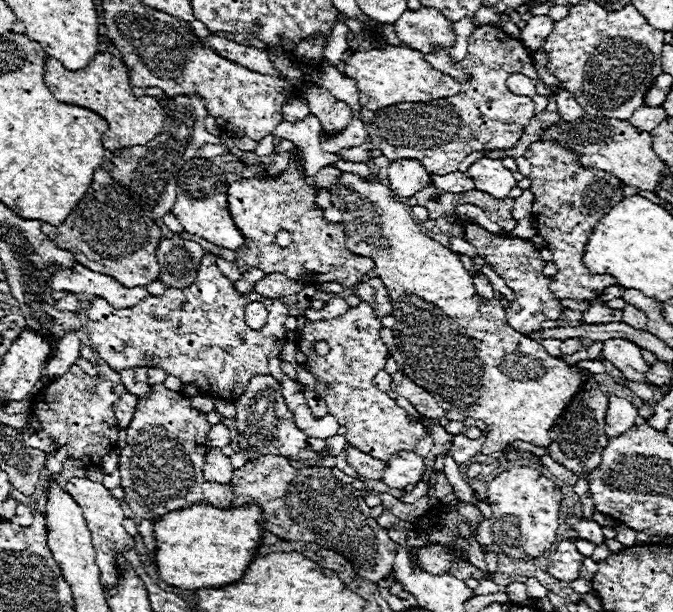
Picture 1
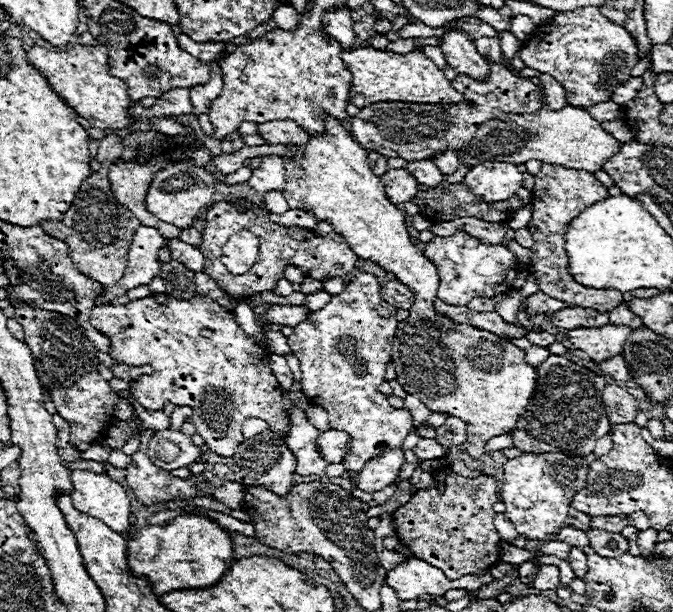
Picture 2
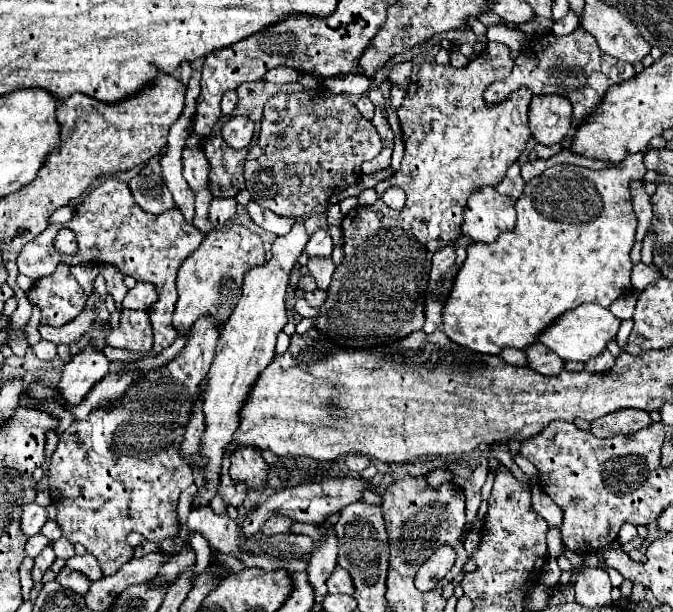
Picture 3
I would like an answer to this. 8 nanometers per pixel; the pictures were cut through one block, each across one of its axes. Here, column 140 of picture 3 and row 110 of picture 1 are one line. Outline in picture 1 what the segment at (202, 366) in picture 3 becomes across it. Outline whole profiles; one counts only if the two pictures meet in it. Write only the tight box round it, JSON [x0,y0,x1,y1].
[366,26,536,174]

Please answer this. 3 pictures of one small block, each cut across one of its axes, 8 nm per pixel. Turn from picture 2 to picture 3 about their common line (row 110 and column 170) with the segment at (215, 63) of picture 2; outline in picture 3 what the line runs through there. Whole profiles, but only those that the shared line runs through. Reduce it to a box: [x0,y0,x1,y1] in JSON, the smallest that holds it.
[128,174,174,214]

